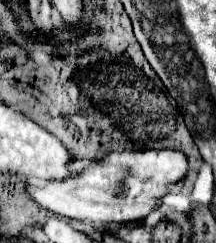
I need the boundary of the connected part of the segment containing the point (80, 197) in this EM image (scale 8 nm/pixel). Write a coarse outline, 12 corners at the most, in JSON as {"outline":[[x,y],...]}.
{"outline":[[122,151],[76,179],[28,185],[40,207],[92,225],[146,219],[186,155]]}

